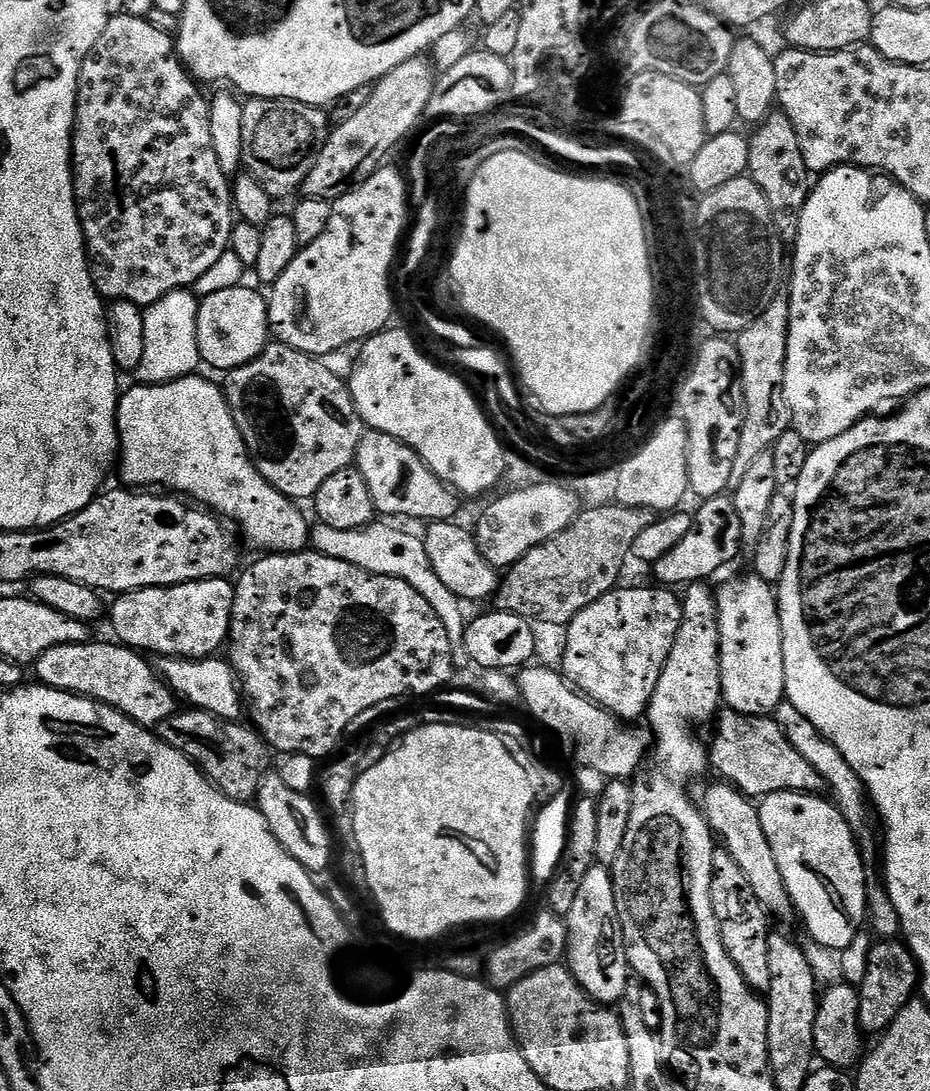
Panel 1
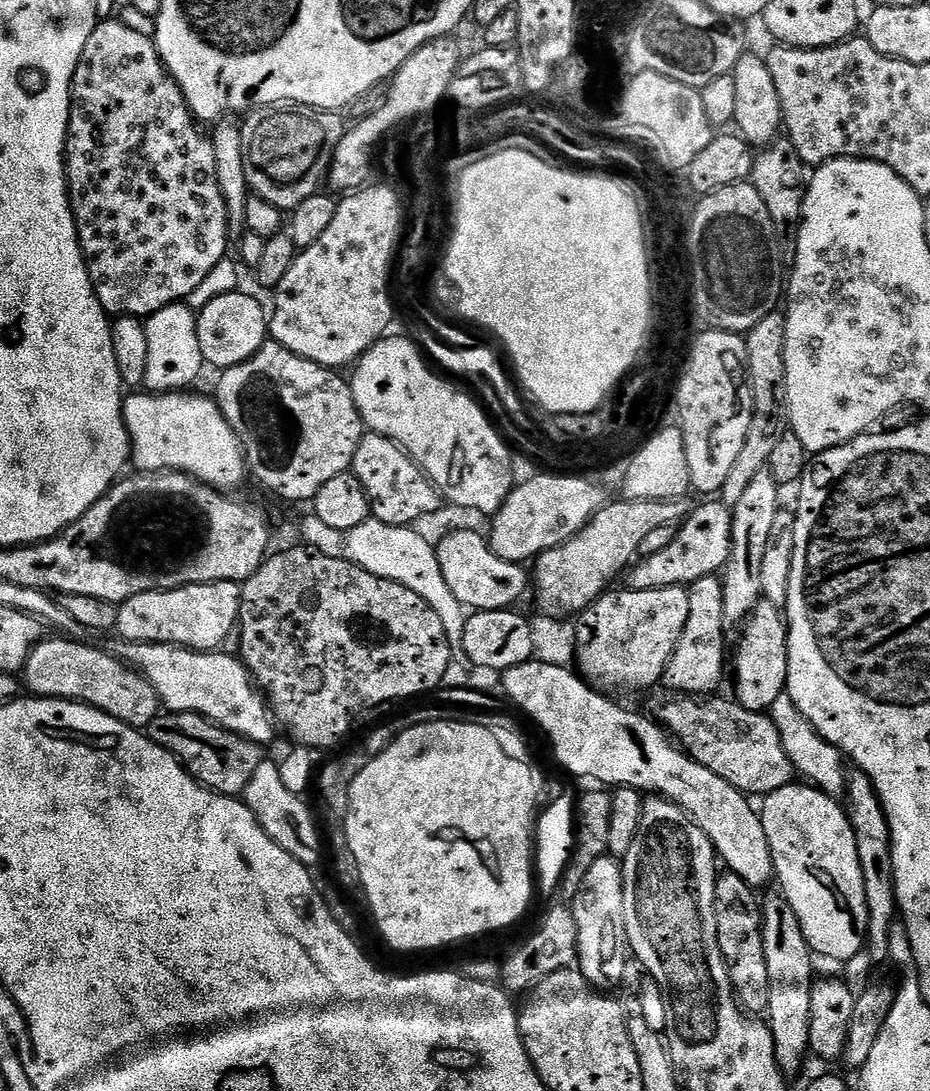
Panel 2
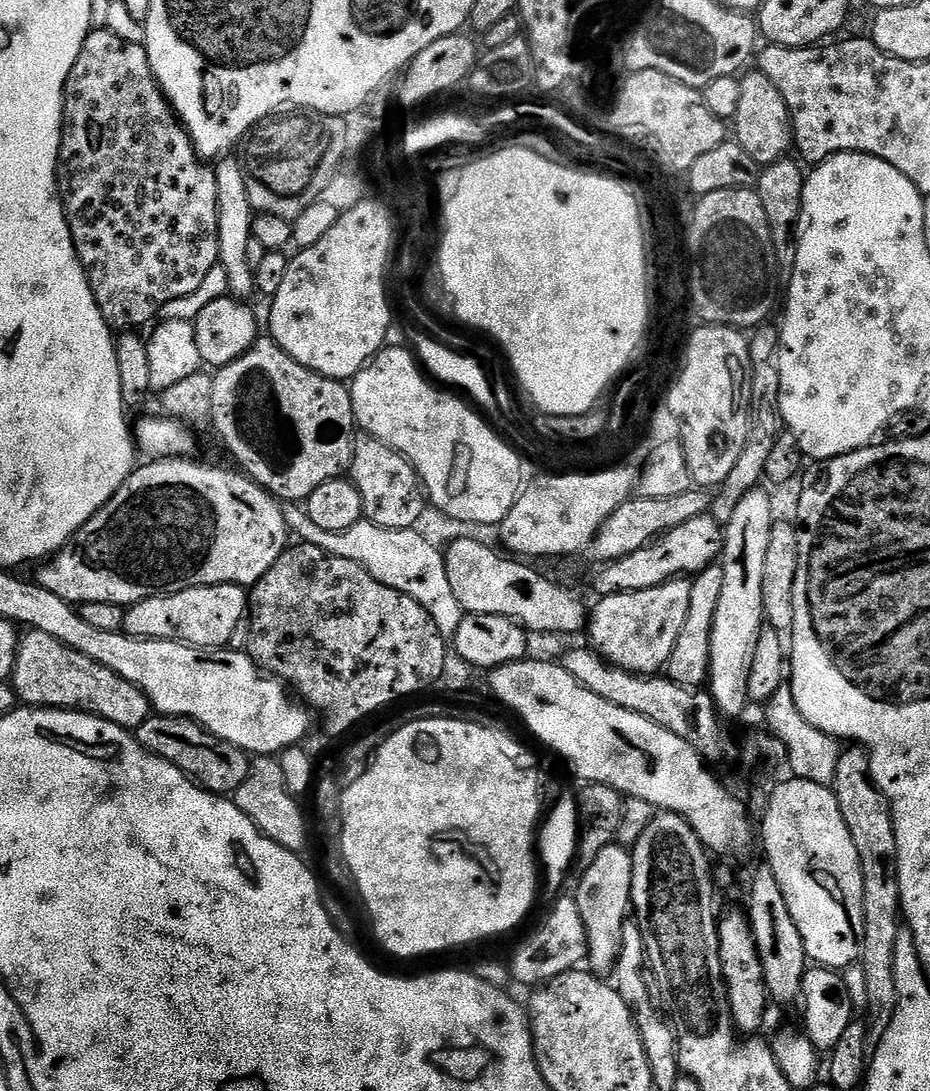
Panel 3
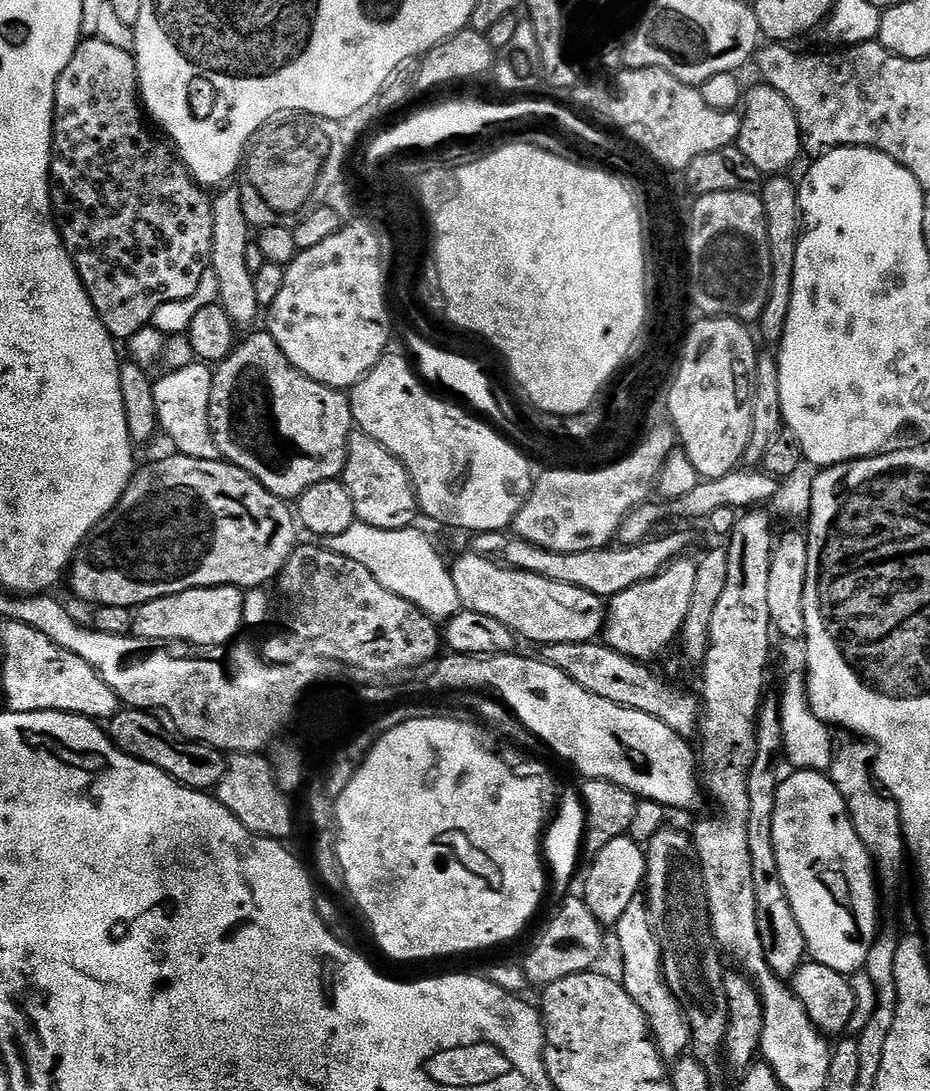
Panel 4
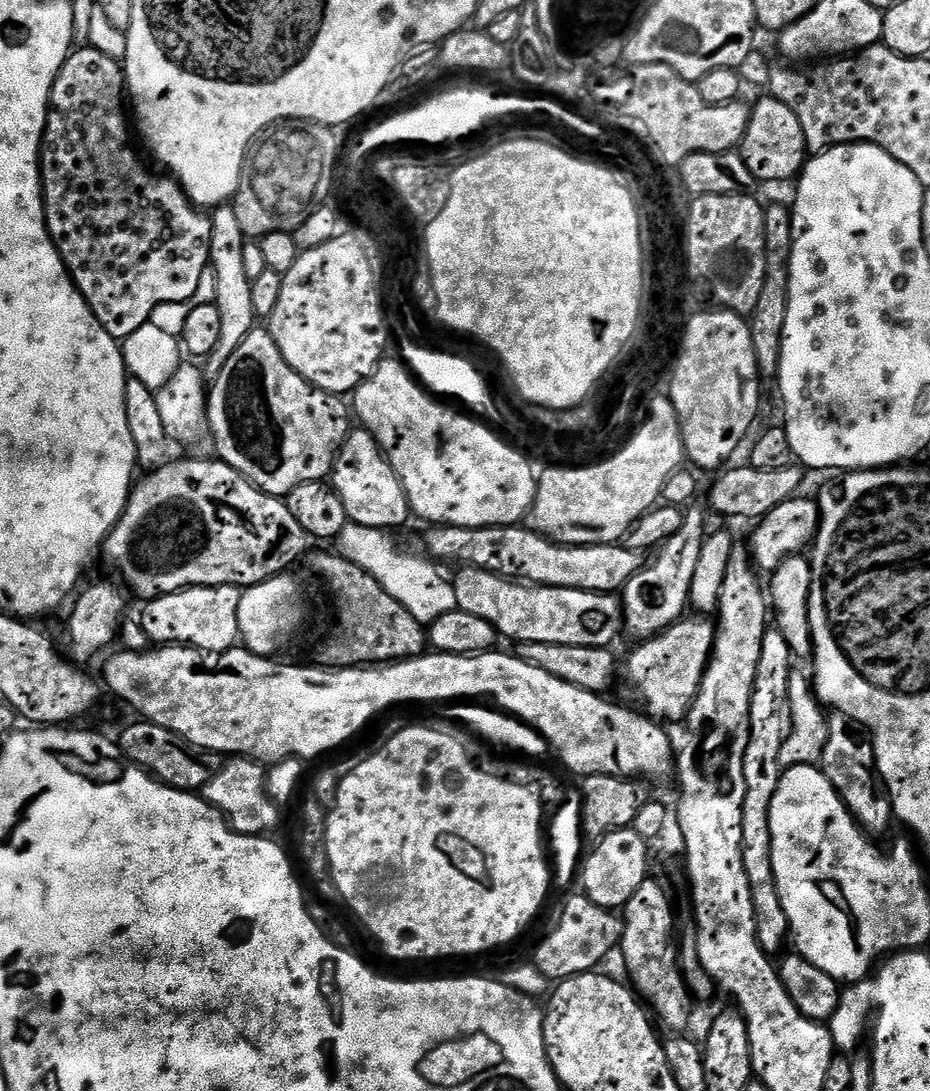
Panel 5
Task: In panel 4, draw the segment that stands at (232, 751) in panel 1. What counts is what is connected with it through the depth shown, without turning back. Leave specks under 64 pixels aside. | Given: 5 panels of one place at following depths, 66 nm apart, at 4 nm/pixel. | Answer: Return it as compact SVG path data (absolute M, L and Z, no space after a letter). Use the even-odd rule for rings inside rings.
M132 710L129 713L129 716L126 714L117 719L110 728L112 739L124 751L138 757L142 762L150 762L158 766L163 772L175 778L179 784L184 784L188 788L212 790L224 781L224 776L230 767L230 760L219 748L204 744L200 740L188 739L167 719L159 715L139 710Z

